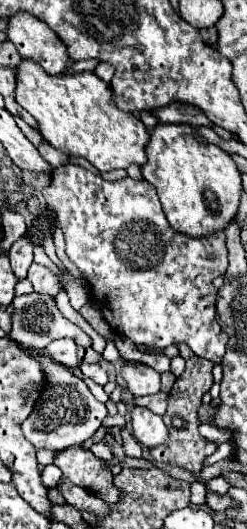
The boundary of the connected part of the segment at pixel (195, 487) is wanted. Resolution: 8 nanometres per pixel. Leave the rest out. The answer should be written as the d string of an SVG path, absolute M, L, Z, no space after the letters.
M195 481L191 484L190 501L197 505L202 505L205 503L206 487L202 483Z

